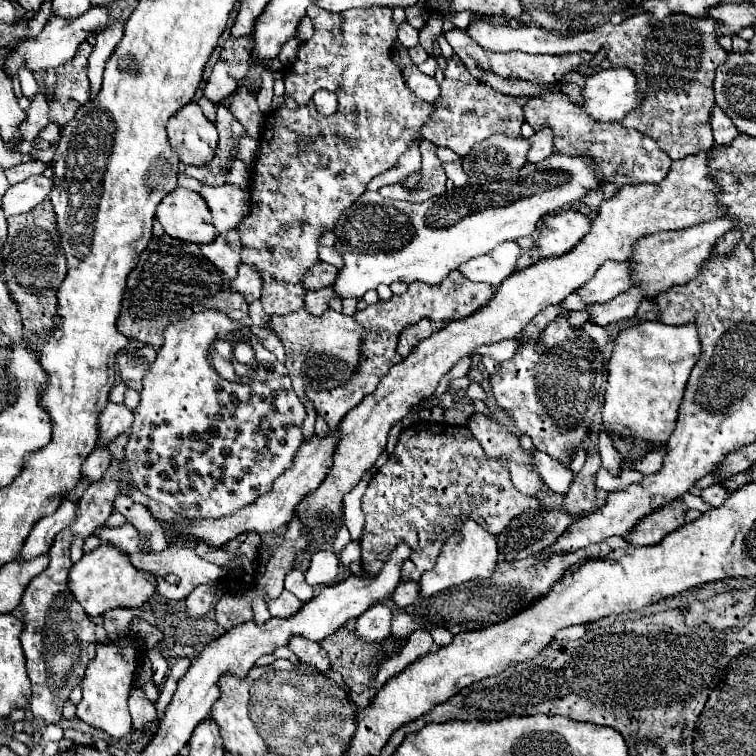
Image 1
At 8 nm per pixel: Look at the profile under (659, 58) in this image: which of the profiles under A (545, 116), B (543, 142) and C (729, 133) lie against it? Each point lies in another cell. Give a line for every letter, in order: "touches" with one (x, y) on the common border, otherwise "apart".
A: touches (650, 137)
B: apart
C: touches (711, 126)

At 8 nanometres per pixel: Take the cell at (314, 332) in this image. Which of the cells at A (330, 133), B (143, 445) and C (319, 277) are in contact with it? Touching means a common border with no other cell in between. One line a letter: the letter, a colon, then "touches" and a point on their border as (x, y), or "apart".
A: touches (287, 314)
B: touches (305, 410)
C: apart

